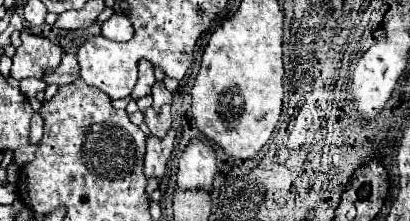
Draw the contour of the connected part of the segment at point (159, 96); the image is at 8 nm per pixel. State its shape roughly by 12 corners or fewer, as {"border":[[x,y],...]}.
{"border":[[163,82],[153,84],[153,106],[161,108],[171,102],[171,92]]}

